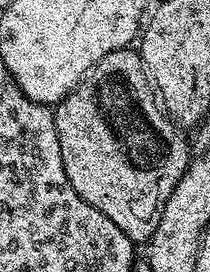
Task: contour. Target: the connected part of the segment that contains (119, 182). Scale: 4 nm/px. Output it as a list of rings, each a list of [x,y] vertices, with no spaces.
[[[133,47],[111,51],[111,55],[103,58],[77,84],[77,88],[72,89],[56,105],[53,118],[55,119],[55,131],[59,135],[59,151],[63,155],[63,171],[67,171],[67,179],[71,183],[71,187],[75,187],[78,195],[87,203],[91,203],[91,207],[103,211],[103,215],[107,215],[107,219],[111,219],[111,223],[115,223],[115,227],[119,227],[119,231],[123,231],[123,235],[130,237],[134,243],[148,243],[152,239],[155,229],[159,226],[160,216],[163,215],[164,205],[167,203],[168,197],[175,191],[176,184],[179,183],[191,162],[191,154],[189,155],[189,145],[185,142],[184,135],[181,134],[184,132],[169,120],[165,110],[161,108],[155,96],[155,90],[149,84],[149,77],[146,75],[145,68],[141,62],[140,52]]]

